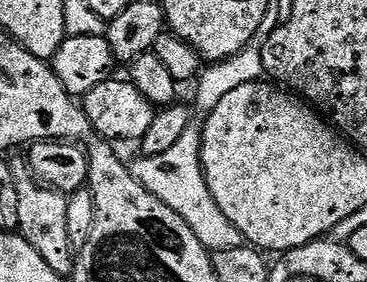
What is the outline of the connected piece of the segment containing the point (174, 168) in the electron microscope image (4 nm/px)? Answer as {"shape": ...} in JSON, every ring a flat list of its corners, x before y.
{"shape":[[196,124,189,125,187,131,183,131,183,136,179,138,179,143,175,143,175,147,156,153,153,157,142,156,140,160,131,165,135,179,139,179,139,183,143,183,147,191,151,191,151,195,167,203,171,211,179,214,187,227,195,231,199,243,203,243,205,249,218,253,246,244,244,235,231,224,227,215,223,215,223,211,219,211,219,203,215,203,207,187,201,166,201,129]]}

